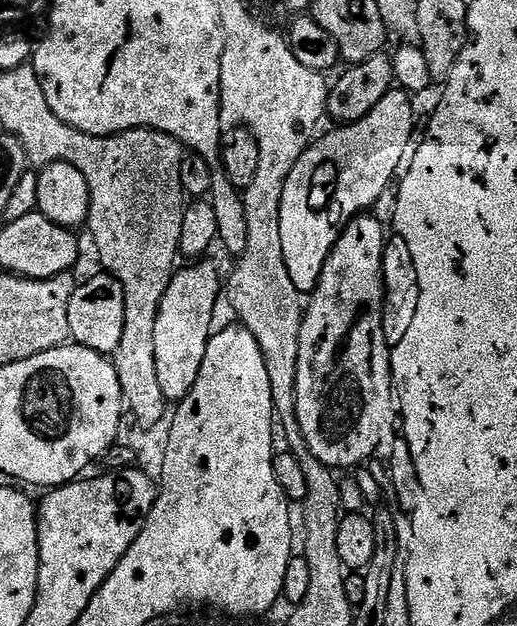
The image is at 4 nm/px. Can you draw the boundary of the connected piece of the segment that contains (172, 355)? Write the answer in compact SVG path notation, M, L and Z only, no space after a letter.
M200 260L190 267L181 267L172 277L154 324L154 354L157 363L158 386L170 402L184 400L197 381L198 371L211 336L212 312L222 290L214 263Z

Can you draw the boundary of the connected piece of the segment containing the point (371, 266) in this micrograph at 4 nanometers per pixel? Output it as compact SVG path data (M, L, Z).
M361 214L355 216L349 224L345 224L344 231L341 232L334 250L326 258L322 266L322 274L318 278L318 286L310 293L304 309L304 321L300 327L300 349L298 350L298 382L296 383L296 417L302 438L318 458L327 468L339 470L339 468L350 468L356 470L361 466L367 465L373 459L372 455L376 452L376 447L384 440L384 431L388 428L388 419L394 416L394 381L392 378L391 354L388 351L386 334L383 328L384 316L384 251L386 245L386 230L378 222L375 214Z

